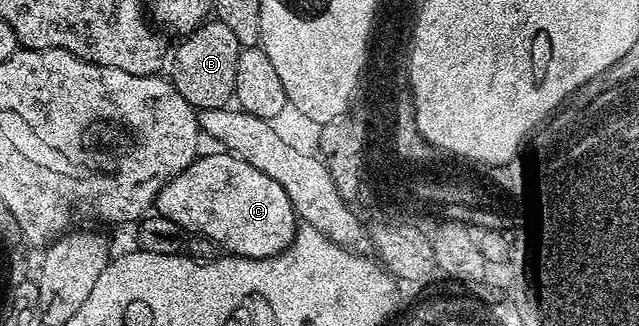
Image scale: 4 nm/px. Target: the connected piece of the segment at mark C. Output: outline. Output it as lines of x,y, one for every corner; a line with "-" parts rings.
201,154
187,169
175,175
157,195
155,210
162,217
170,217
170,221
182,225
185,233
191,233
193,236
204,235
208,239
213,239
217,248
233,255
251,259
281,255
296,240
298,226
296,206
286,193
286,189
282,189
282,185
278,185
274,177
266,177
266,173
254,169
254,165
242,161
237,155
219,154

